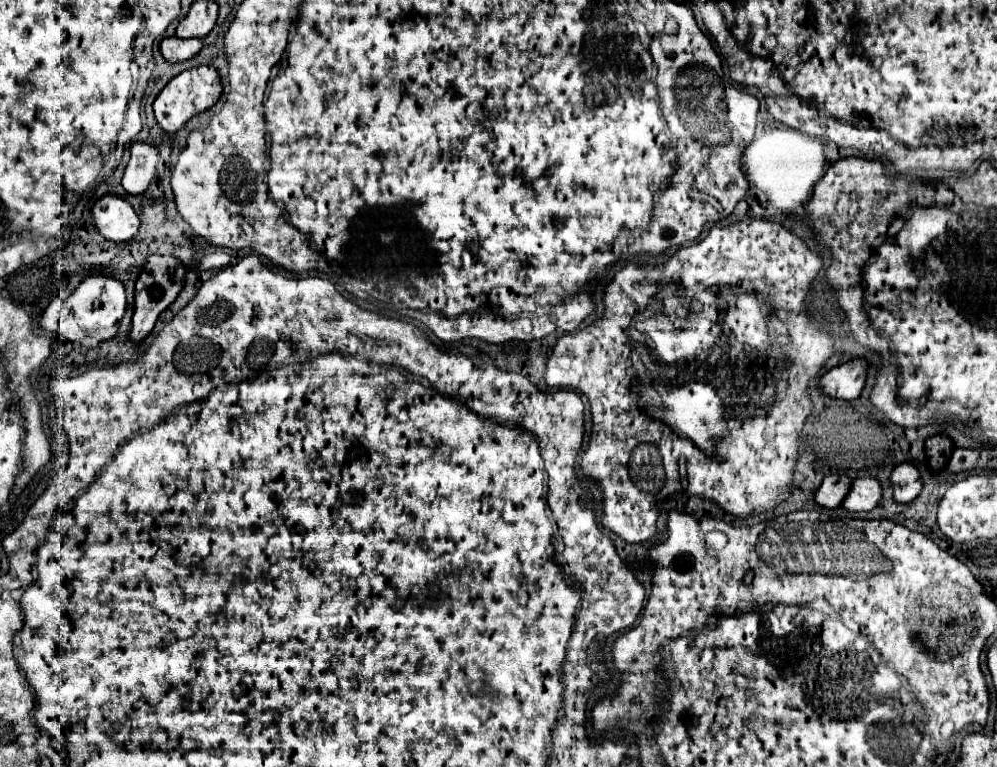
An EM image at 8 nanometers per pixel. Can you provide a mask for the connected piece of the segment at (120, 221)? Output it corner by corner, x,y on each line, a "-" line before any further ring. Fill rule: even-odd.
107,193
95,201
91,217
95,229
105,239
115,243
129,241
139,229
139,217
135,215
133,207
113,193

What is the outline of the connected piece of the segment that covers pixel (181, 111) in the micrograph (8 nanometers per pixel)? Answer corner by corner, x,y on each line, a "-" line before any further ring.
201,65
201,67
195,67
195,69
189,69
189,71
183,71
179,73
177,77
173,77
165,89
159,93
159,97
155,99
153,103
153,109
155,109
155,117
157,117
157,123
167,131
167,133
175,133
177,129
181,129
191,117
199,115
201,111
213,107
221,95
223,87
221,87
221,77
217,73
215,67
209,67
209,65

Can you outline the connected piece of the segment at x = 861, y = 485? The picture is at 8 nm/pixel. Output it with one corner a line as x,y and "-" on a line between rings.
859,477
853,481
843,507
849,511
873,511
883,499
883,487
875,477

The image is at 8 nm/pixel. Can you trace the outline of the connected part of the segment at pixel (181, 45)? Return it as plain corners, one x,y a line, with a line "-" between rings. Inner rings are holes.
167,37
161,41
159,49
161,49
161,55
169,63
177,63
177,61
185,61
185,59
191,59
193,55
197,55
201,49
201,39
197,39
197,37
193,37
193,39

